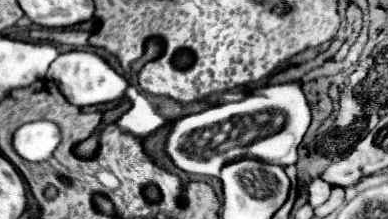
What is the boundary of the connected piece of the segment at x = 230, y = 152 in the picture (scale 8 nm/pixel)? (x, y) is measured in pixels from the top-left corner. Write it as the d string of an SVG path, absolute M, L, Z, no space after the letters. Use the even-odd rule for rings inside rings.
M301 81L263 85L251 89L241 101L209 107L201 113L173 121L165 151L179 169L209 177L219 177L219 171L229 161L237 161L243 157L253 157L287 167L297 163L297 147L301 145L309 125L311 109L303 93ZM273 121L287 123L283 125L283 129L275 131L271 125Z

